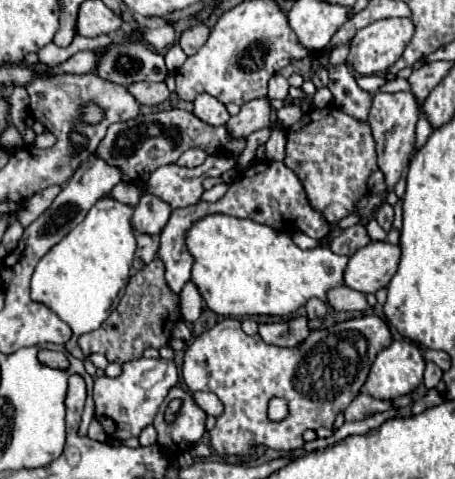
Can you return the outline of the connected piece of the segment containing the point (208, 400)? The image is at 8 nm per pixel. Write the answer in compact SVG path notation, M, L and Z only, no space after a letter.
M198 391L192 395L192 399L198 403L198 407L202 407L204 413L208 415L220 415L222 413L222 403L220 399L214 395L214 393L204 393L204 391Z

